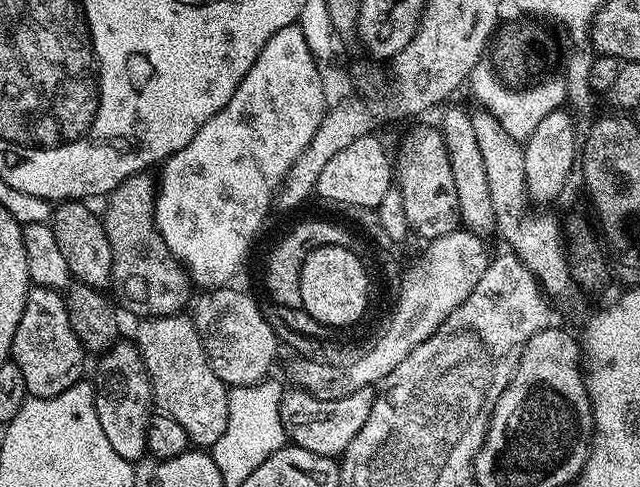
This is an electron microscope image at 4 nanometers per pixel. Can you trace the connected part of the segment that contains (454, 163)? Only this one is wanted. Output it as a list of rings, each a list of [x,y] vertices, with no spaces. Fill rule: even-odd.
[[[446,106],[441,115],[439,130],[447,145],[447,157],[451,161],[451,177],[455,177],[455,197],[459,197],[459,220],[464,230],[482,237],[497,231],[495,205],[491,202],[491,185],[487,185],[487,169],[483,166],[483,155],[479,153],[479,141],[475,138],[475,127],[470,112],[461,107]]]

